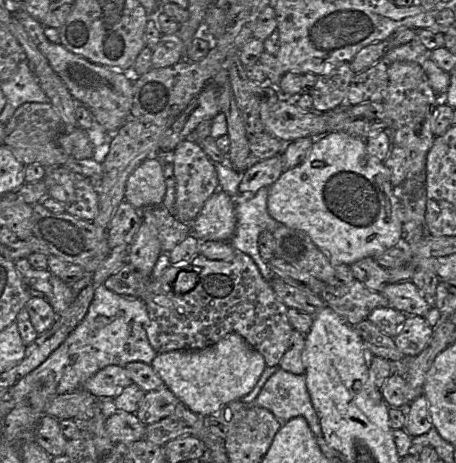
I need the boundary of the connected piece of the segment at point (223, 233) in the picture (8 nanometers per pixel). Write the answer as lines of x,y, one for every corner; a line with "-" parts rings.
218,189
190,224
190,235
200,242
228,242
236,229
235,208
231,197

